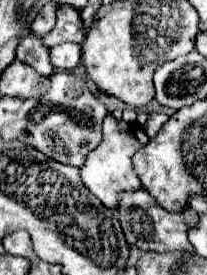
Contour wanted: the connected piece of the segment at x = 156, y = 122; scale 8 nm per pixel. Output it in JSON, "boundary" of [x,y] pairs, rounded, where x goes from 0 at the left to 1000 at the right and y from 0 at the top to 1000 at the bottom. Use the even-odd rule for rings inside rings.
{"boundary":[[[739,407],[739,415],[720,415],[720,429],[710,429],[710,444],[700,444],[700,480],[710,480],[710,495],[720,502],[739,502],[768,473],[778,473],[778,458],[807,444],[807,415],[778,415],[778,407]]]}

